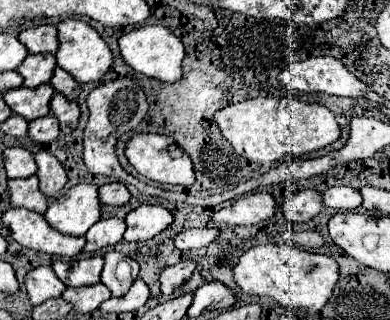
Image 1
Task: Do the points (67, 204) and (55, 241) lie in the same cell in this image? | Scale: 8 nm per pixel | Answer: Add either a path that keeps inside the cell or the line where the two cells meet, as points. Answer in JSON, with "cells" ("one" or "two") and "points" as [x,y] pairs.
{"cells":"two","points":[[44,215],[44,217],[47,219],[47,222],[55,230],[58,230],[63,234],[68,234],[71,236],[85,235]]}

